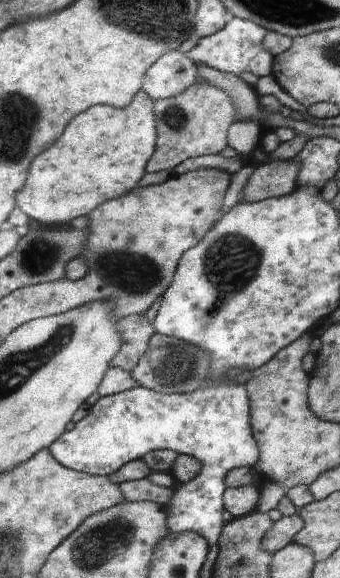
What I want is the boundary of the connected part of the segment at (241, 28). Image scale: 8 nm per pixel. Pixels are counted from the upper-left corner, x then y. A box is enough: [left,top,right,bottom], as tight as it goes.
[186,17,273,78]

